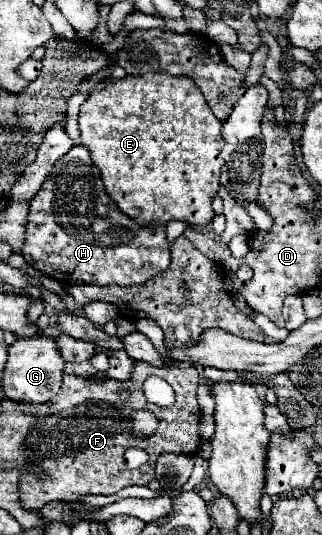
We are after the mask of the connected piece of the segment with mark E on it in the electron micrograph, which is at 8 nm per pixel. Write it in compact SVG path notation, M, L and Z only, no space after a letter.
M147 73L147 75L137 75L137 77L133 77L133 75L129 75L125 79L111 79L109 77L105 81L99 81L93 87L93 91L89 93L89 99L81 105L79 131L81 131L81 145L85 149L89 149L93 163L97 163L97 167L101 171L105 191L115 201L119 211L125 213L127 217L131 217L137 225L155 227L155 225L165 225L169 221L183 221L183 223L189 223L193 227L205 227L207 223L211 223L211 219L213 219L211 203L217 195L219 175L221 175L221 167L223 167L223 159L219 155L221 147L223 147L223 137L221 137L223 123L211 113L209 105L205 103L205 97L201 95L201 91L197 91L197 85L189 77L171 77L167 73Z

